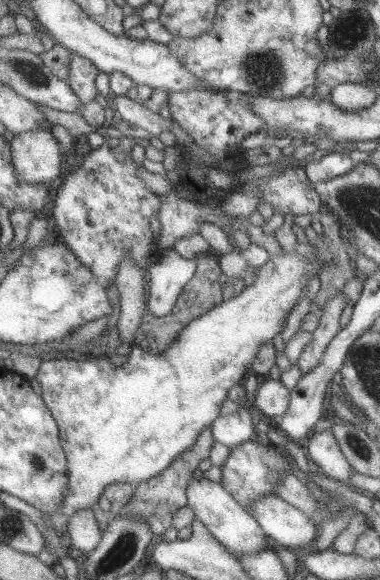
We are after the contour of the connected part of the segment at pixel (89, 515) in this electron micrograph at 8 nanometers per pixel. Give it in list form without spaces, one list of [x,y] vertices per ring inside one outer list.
[[[91,508],[76,512],[69,521],[69,532],[66,536],[66,545],[69,550],[87,555],[97,549],[101,541],[101,525]]]

